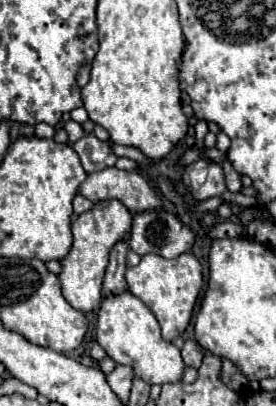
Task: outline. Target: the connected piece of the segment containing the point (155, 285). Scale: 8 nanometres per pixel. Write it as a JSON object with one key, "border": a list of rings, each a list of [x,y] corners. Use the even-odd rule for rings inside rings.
{"border":[[[153,253],[143,255],[141,263],[137,267],[127,269],[125,277],[127,277],[129,291],[133,295],[137,295],[157,317],[165,341],[173,341],[187,329],[193,307],[199,297],[199,291],[203,287],[201,263],[197,261],[197,257],[193,253],[183,253],[183,255],[179,255],[179,259],[165,259],[165,257],[153,255]]]}

